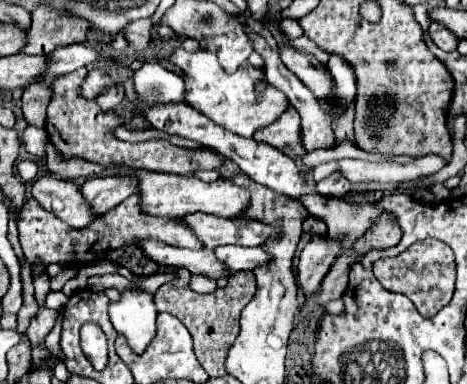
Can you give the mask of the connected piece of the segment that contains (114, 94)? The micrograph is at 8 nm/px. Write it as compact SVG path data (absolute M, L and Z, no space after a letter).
M117 84L115 88L111 86L111 88L101 96L101 98L97 98L97 104L99 104L101 108L105 108L105 110L107 110L107 108L115 108L123 98L125 98L123 86L119 86L119 84Z

